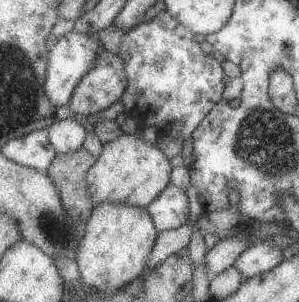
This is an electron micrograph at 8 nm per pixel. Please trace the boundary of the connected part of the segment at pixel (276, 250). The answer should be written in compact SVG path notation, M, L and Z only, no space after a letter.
M264 239L245 249L237 257L234 266L244 278L249 279L271 271L283 260L283 251L280 244L276 240L273 243L273 241L267 242Z

